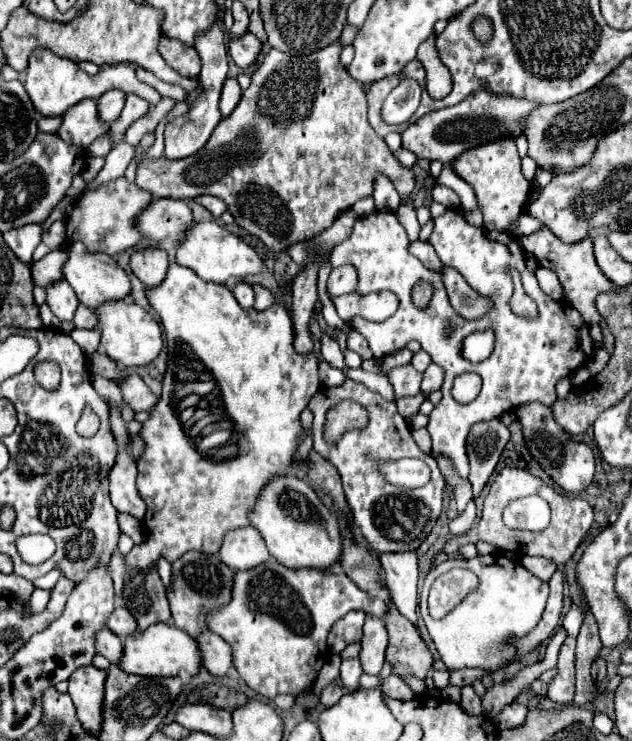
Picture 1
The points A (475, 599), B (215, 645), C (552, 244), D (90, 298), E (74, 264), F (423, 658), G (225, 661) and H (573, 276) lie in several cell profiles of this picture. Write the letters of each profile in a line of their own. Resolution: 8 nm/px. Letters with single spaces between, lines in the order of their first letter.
A
B G
C H
D E
F

